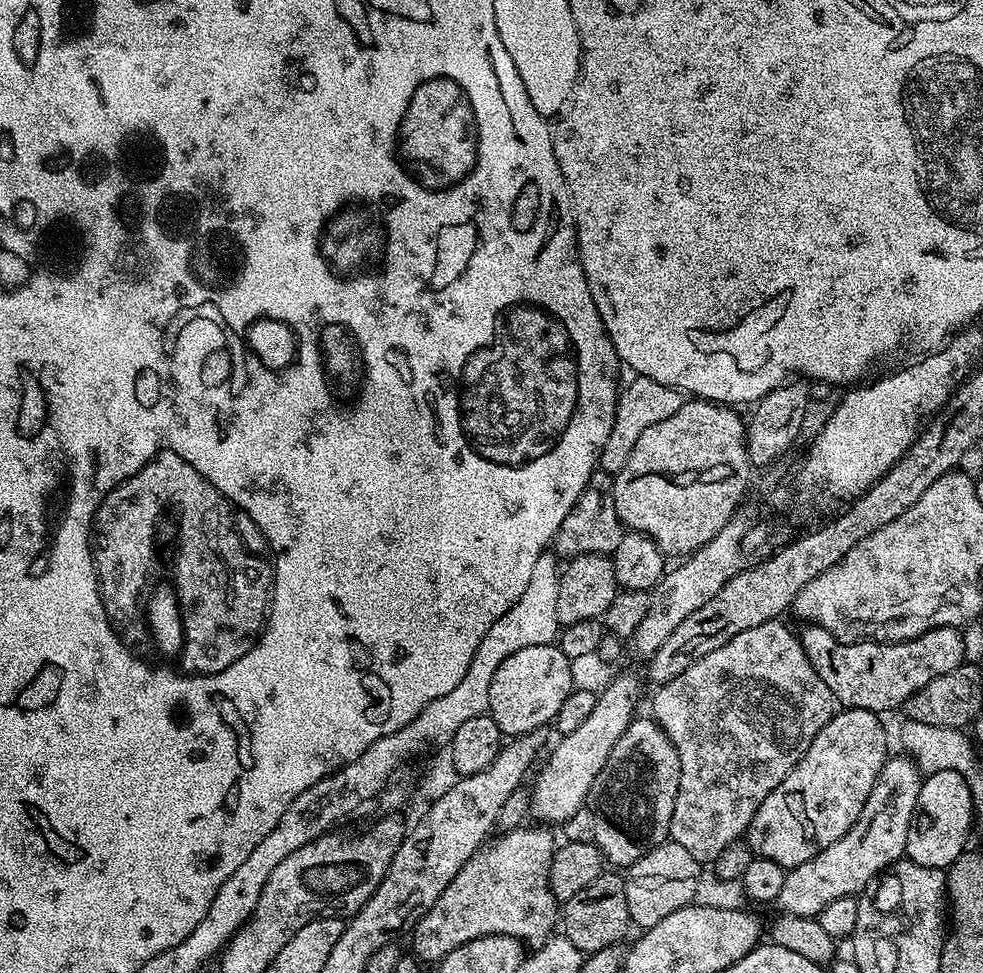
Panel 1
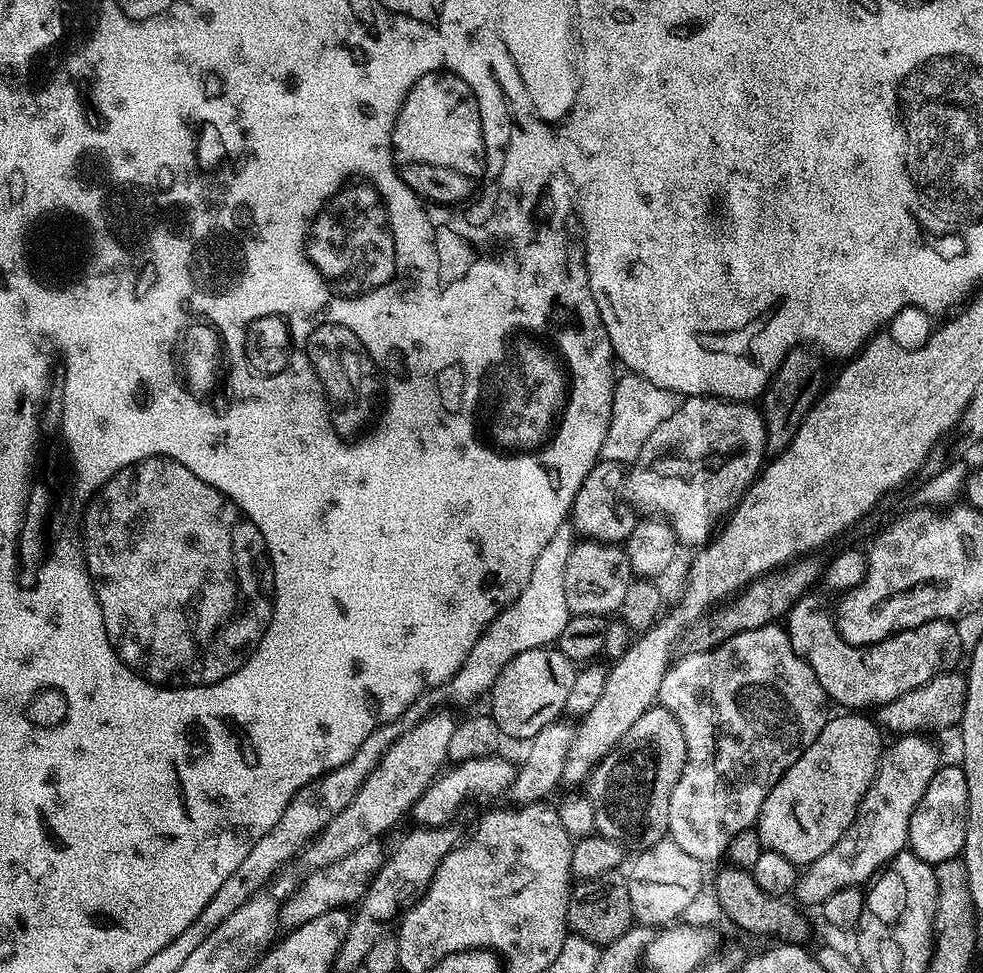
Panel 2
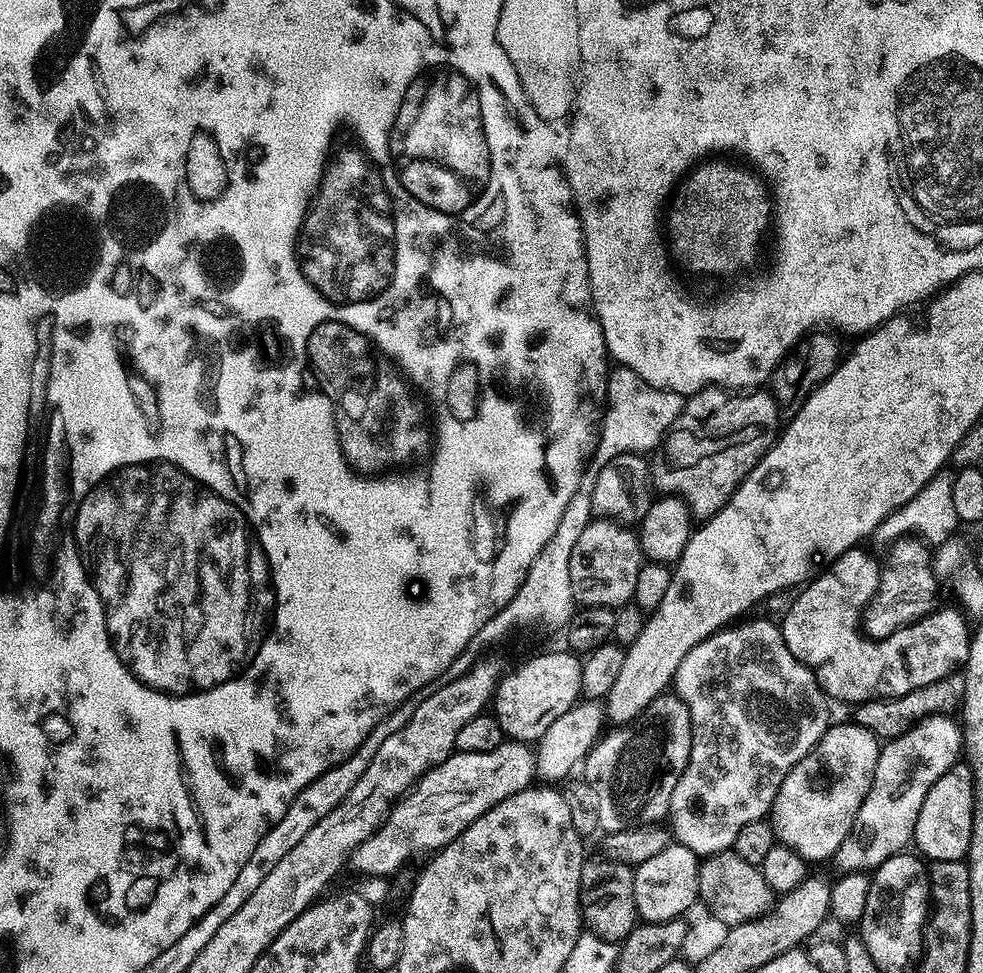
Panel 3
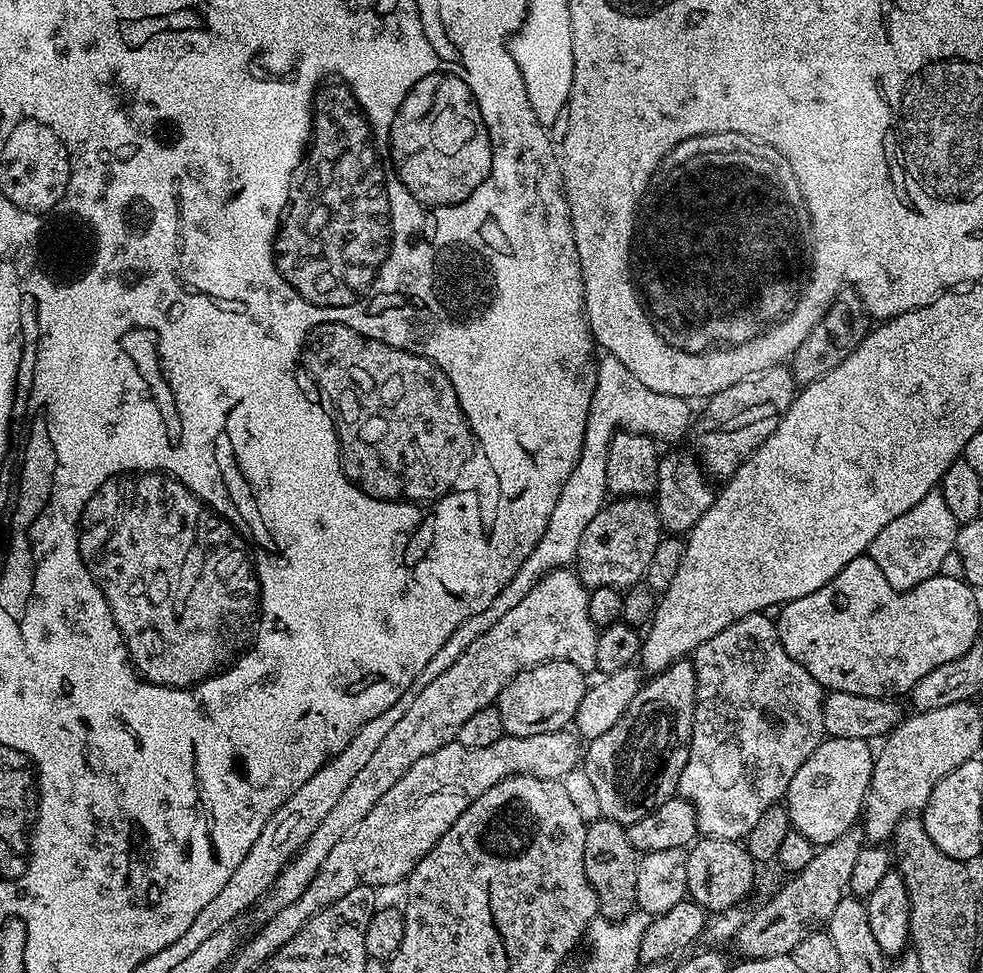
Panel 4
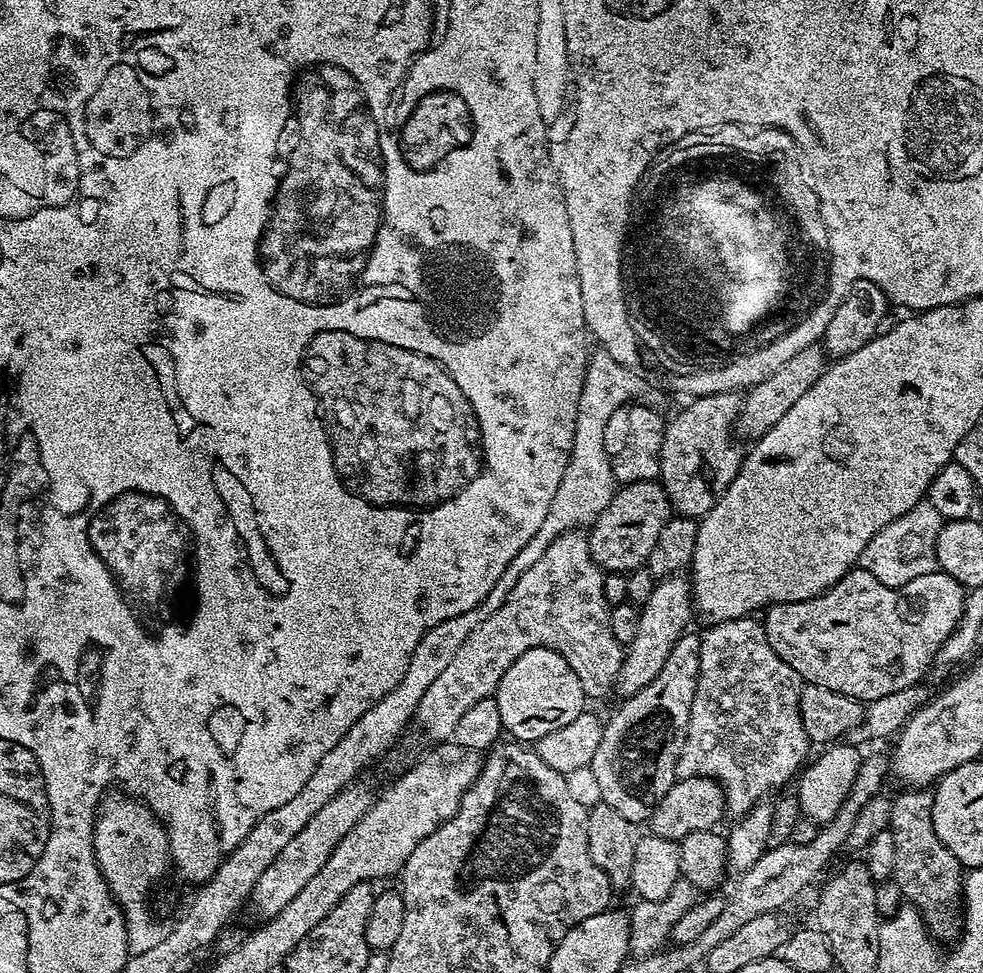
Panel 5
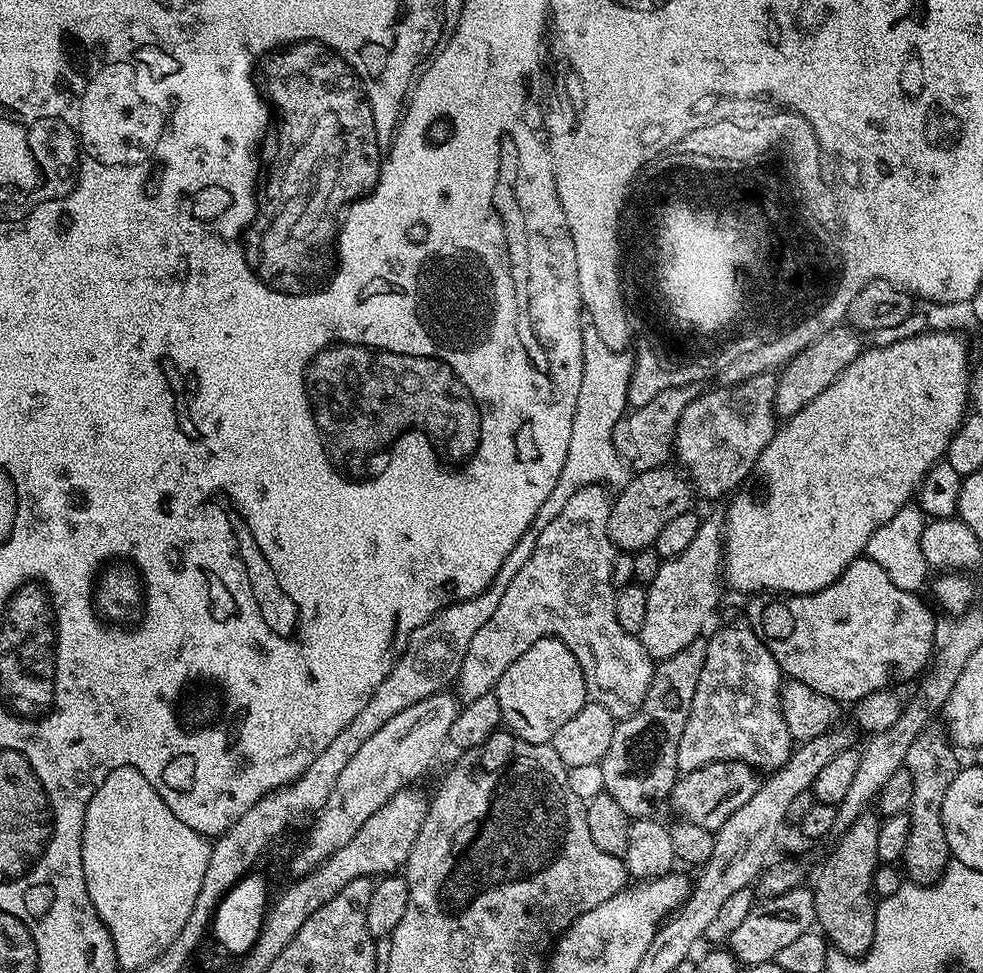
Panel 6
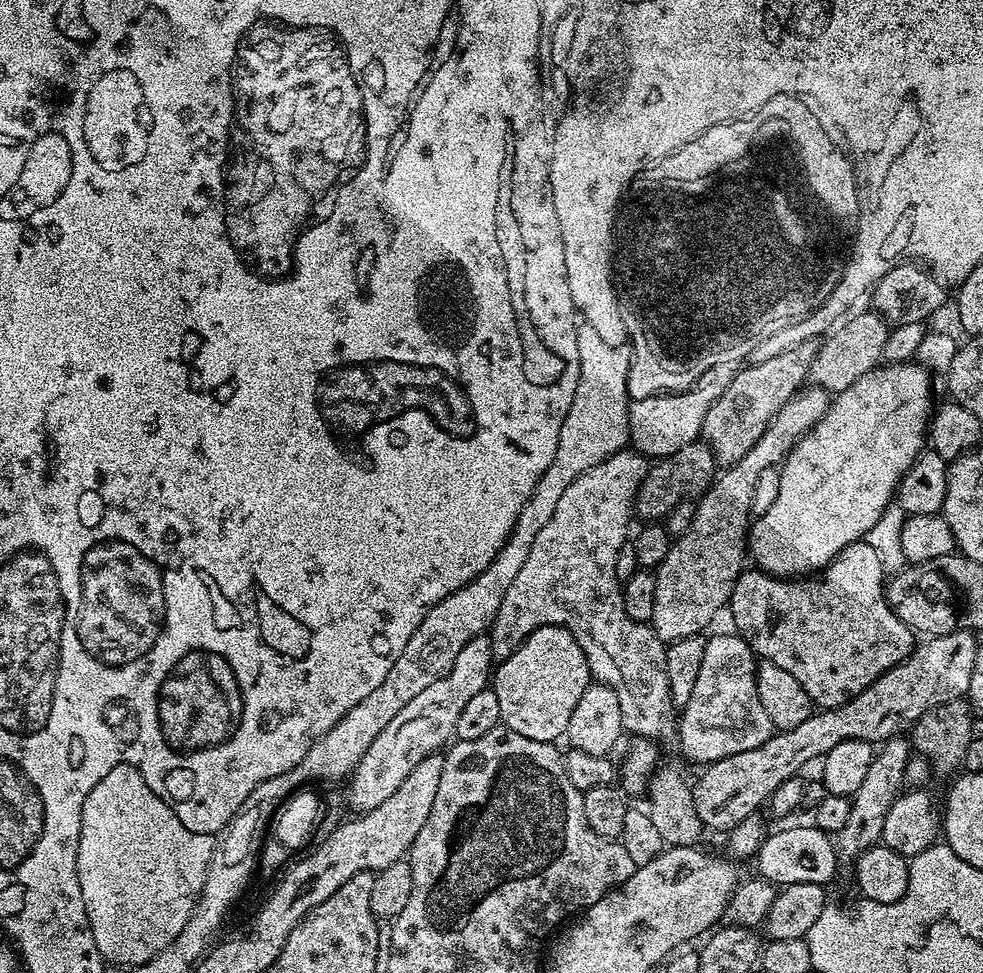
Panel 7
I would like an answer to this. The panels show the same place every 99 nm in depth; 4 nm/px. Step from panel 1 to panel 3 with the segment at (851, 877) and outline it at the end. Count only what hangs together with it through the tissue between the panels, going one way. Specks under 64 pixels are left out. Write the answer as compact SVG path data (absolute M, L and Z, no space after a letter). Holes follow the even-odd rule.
M951 715L927 716L925 720L917 720L906 734L887 741L881 747L878 766L874 766L874 782L870 782L870 794L866 794L866 802L862 802L862 810L858 810L858 818L854 818L850 834L846 834L834 857L834 864L840 867L841 873L871 873L872 869L886 862L886 858L905 851L913 843L918 810L922 810L922 802L926 794L930 794L930 786L934 786L934 782L938 782L938 778L942 778L942 774L955 766L962 756L964 734L961 725L957 721L955 724L952 719Z

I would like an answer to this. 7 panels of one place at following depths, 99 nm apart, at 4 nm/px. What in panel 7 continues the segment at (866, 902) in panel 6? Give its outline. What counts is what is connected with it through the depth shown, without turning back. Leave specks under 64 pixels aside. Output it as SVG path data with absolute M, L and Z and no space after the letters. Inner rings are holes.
M903 735L891 736L889 740L879 745L862 786L858 786L856 793L850 797L852 805L846 823L842 830L834 834L836 859L841 865L851 865L865 850L875 848L881 843L882 826L886 826L886 814L890 814L890 806L894 806L894 802L905 787L906 762L913 754L911 743Z

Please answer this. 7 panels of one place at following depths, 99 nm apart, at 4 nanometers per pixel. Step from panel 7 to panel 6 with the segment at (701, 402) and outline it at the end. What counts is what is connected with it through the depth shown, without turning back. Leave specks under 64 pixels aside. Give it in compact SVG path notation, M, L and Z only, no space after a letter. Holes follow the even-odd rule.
M670 388L662 390L655 395L650 402L646 403L646 406L638 406L631 410L625 411L620 420L614 426L612 431L612 450L617 457L620 456L629 464L633 469L633 473L639 473L644 471L654 470L655 468L665 467L673 459L674 445L676 443L676 427L678 422L682 418L682 410L686 410L690 396L685 389L682 388Z

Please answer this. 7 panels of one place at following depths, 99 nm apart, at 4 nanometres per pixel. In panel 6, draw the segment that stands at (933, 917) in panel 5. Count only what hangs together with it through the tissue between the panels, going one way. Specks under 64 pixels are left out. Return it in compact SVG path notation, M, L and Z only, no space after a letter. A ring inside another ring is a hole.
M929 726L918 734L918 738L914 738L914 746L910 746L904 763L904 767L914 778L914 794L910 797L906 813L910 822L910 834L904 847L902 872L914 884L935 884L950 863L948 843L942 826L942 801L946 798L946 790L950 790L950 782L954 782L954 778L960 773L962 761L956 757L957 749L952 741L937 728Z

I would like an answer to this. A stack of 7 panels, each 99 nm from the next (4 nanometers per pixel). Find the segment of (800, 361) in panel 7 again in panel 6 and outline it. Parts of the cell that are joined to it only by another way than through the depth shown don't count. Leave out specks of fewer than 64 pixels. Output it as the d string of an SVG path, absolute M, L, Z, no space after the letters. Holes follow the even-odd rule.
M767 372L766 374L758 374L754 378L750 378L746 382L742 382L741 384L729 384L727 386L716 386L716 389L713 392L708 392L705 396L700 396L697 398L689 399L688 405L686 406L686 410L682 410L682 418L678 422L678 426L676 427L676 443L674 445L674 456L678 461L681 460L684 463L682 465L683 471L686 473L688 480L694 485L695 491L697 493L700 492L704 496L724 496L727 492L735 493L740 483L743 482L744 479L747 478L748 475L753 475L754 469L760 463L760 455L762 454L762 450L766 450L766 446L770 442L770 438L773 434L776 433L778 427L778 417L775 413L776 410L776 381L777 377L773 375L771 372Z

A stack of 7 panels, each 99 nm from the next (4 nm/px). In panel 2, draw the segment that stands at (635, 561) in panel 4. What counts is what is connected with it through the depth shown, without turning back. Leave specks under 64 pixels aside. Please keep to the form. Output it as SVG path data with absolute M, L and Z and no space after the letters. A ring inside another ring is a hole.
M581 539L572 547L570 559L566 561L566 606L569 613L599 616L619 613L622 598L626 598L626 590L630 590L633 579L632 564L620 544Z

